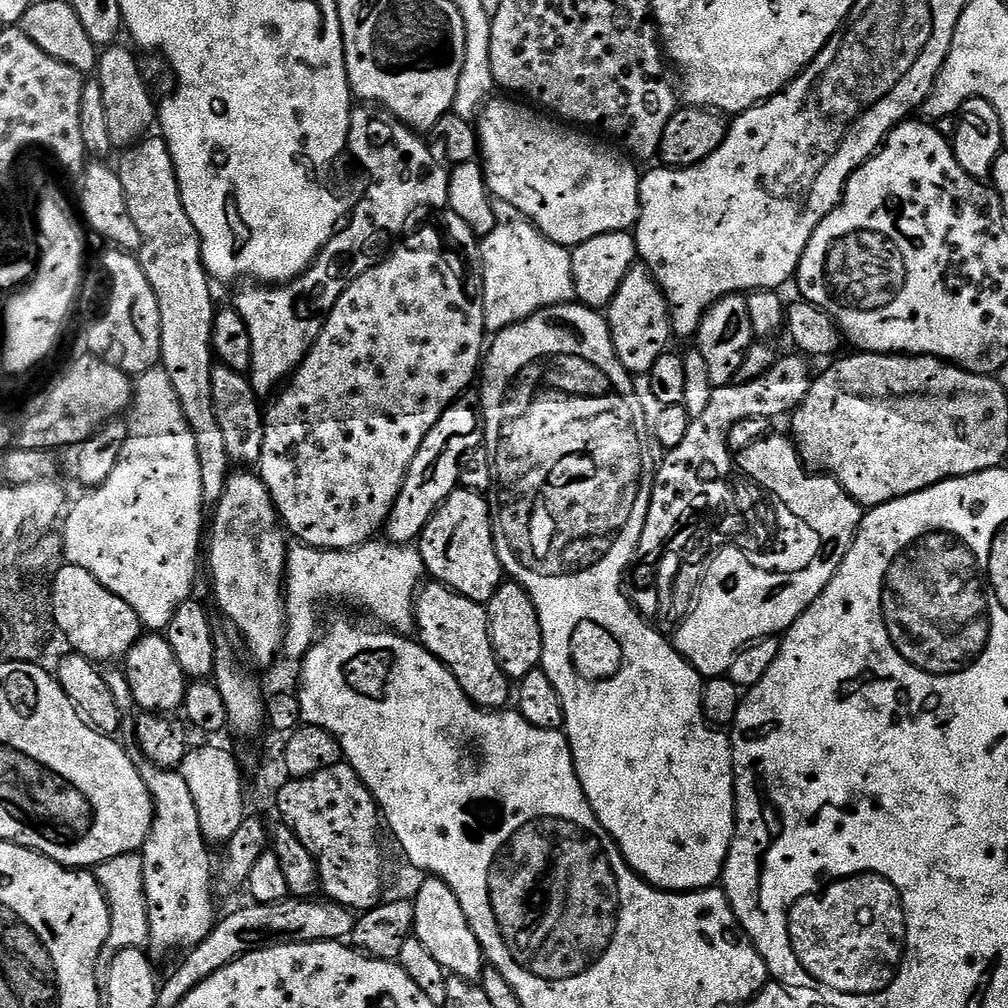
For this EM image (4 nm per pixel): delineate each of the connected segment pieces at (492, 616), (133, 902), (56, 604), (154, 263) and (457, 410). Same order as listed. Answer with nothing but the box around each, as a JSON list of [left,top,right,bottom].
[[486,582,544,682],[94,853,150,994],[52,563,142,666],[118,138,230,506],[386,394,484,545]]

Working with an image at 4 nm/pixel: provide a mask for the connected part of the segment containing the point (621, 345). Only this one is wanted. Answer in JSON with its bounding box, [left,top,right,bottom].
[606,262,672,374]

